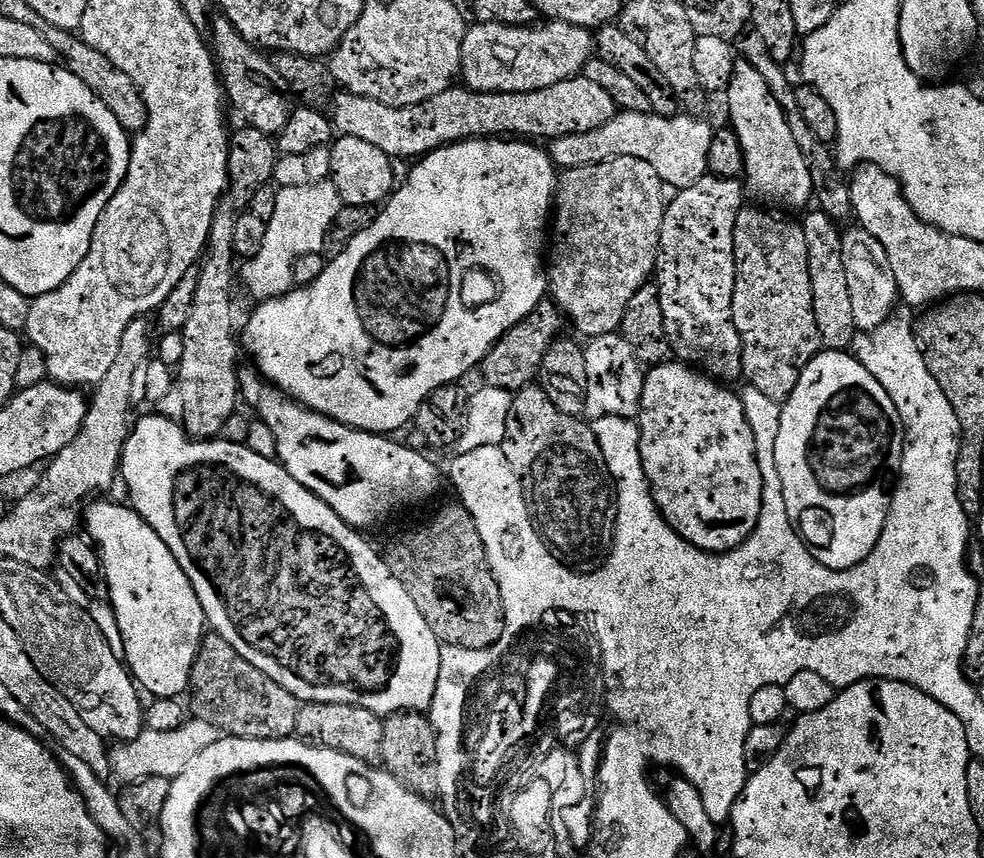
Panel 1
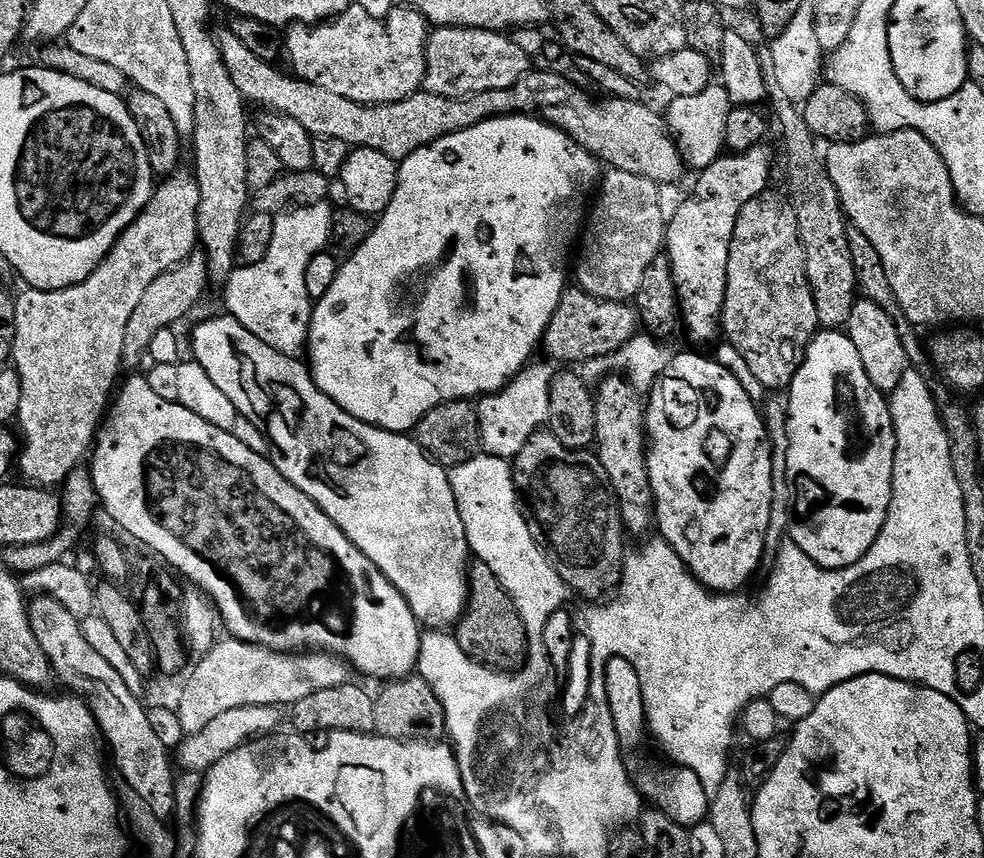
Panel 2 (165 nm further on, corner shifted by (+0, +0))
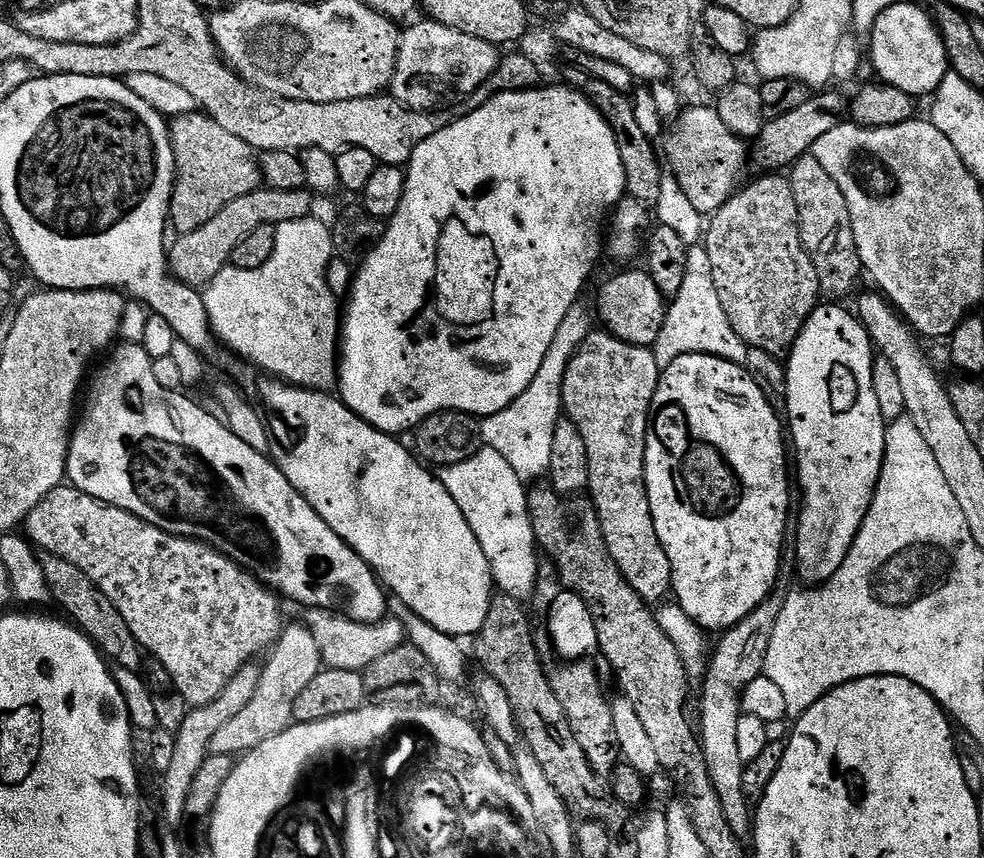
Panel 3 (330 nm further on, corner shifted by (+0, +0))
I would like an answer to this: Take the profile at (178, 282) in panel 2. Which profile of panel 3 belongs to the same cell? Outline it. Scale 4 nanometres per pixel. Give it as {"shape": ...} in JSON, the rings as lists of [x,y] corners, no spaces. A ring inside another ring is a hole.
{"shape":[[[261,186],[256,192],[230,202],[230,206],[226,206],[226,210],[218,210],[218,214],[214,214],[214,218],[210,218],[206,226],[198,226],[198,230],[177,235],[175,237],[177,240],[173,244],[171,241],[167,254],[168,267],[173,277],[184,284],[189,284],[191,288],[203,289],[220,271],[229,267],[234,246],[238,246],[238,242],[242,242],[242,238],[246,238],[250,230],[258,230],[258,226],[263,224],[275,226],[282,222],[294,222],[298,218],[306,218],[313,211],[312,200],[314,201],[313,193],[307,190],[283,192]]]}

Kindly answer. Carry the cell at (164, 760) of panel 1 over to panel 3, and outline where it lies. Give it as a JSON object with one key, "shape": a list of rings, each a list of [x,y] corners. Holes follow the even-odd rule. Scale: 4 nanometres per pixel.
{"shape":[[[292,624],[283,629],[279,640],[272,645],[267,657],[268,665],[263,665],[260,674],[260,689],[246,702],[246,706],[214,738],[210,738],[209,753],[214,756],[239,757],[254,750],[254,746],[262,746],[266,738],[274,738],[274,734],[282,734],[293,723],[294,702],[302,689],[322,671],[320,647],[314,638],[311,627]]]}

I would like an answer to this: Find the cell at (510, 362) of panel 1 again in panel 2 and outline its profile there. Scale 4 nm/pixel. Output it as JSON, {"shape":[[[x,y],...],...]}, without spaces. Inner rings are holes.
{"shape":[[[568,286],[564,289],[558,310],[554,310],[554,318],[550,318],[548,328],[544,331],[542,352],[544,348],[548,355],[545,357],[553,361],[565,360],[568,363],[565,365],[581,366],[587,360],[609,355],[626,346],[637,336],[640,327],[640,316],[631,303],[599,300],[586,294],[578,286]]]}

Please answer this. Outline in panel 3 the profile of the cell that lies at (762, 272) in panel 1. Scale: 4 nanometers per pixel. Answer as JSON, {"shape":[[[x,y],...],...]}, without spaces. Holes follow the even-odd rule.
{"shape":[[[784,174],[761,176],[764,177],[754,181],[749,188],[741,187],[707,221],[702,244],[710,254],[718,302],[722,302],[726,318],[730,318],[730,326],[734,326],[734,334],[738,334],[738,338],[742,338],[742,342],[749,348],[764,350],[766,354],[784,358],[792,351],[804,323],[818,307],[821,299],[820,283],[814,270],[814,262],[810,262],[800,237],[798,206],[794,202],[791,179]]]}

